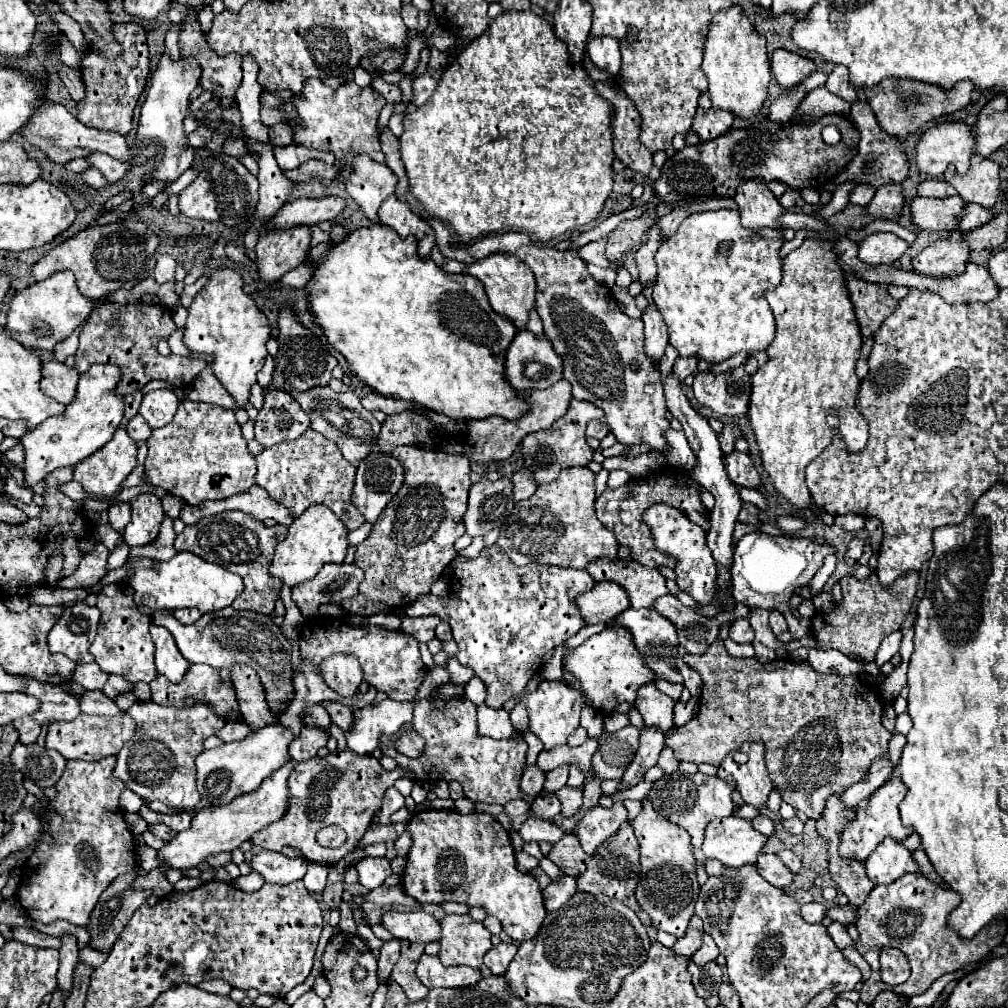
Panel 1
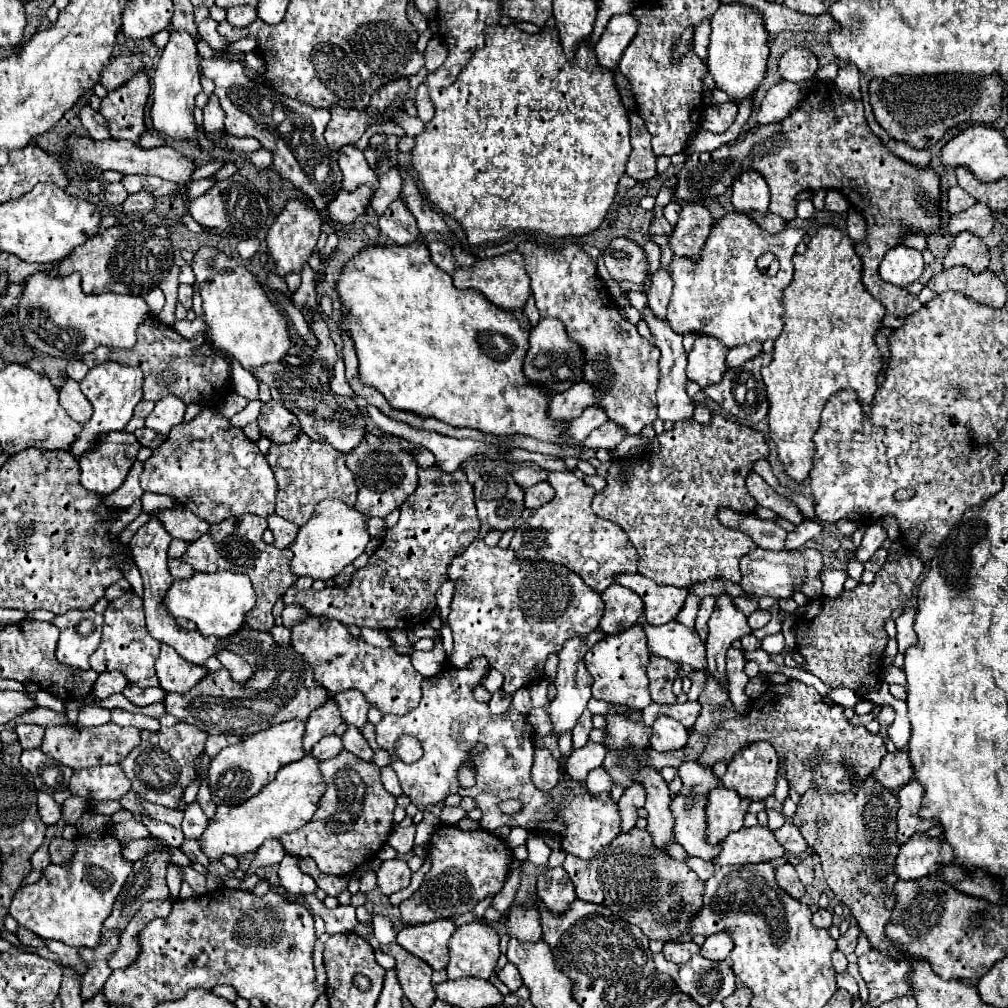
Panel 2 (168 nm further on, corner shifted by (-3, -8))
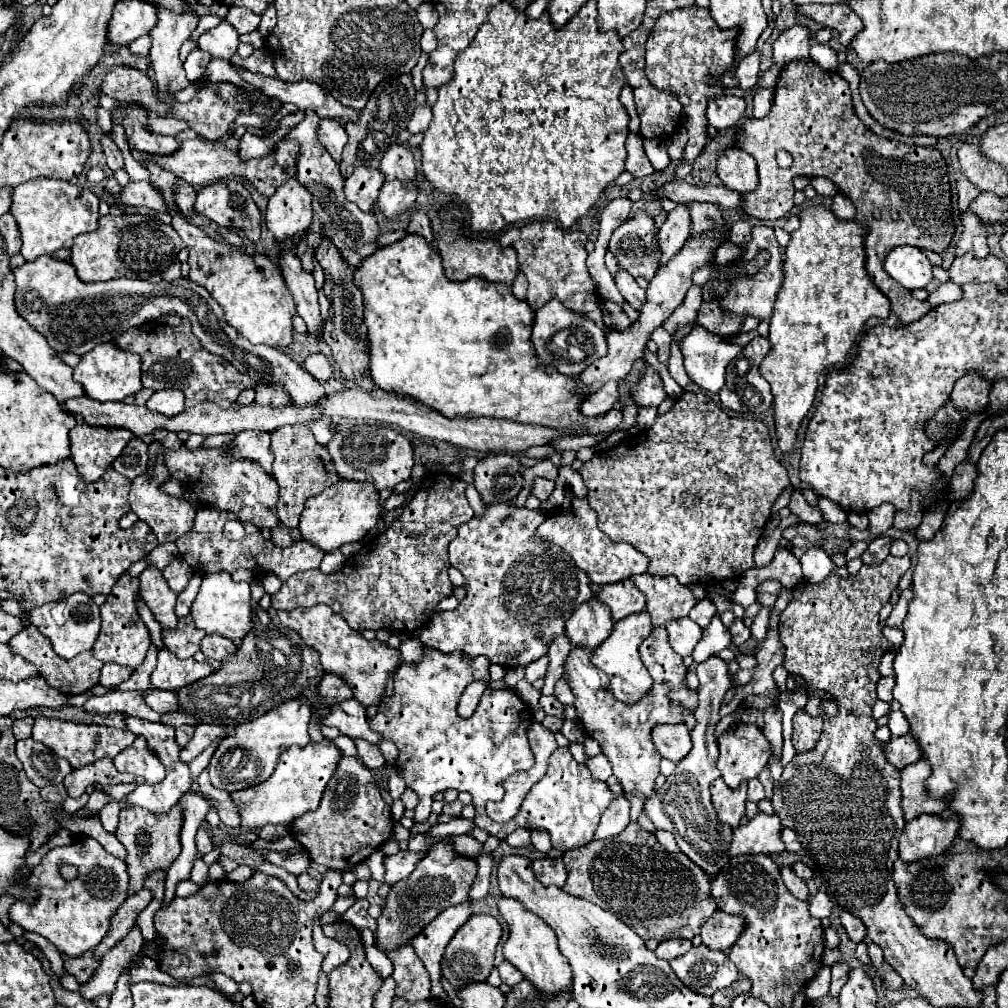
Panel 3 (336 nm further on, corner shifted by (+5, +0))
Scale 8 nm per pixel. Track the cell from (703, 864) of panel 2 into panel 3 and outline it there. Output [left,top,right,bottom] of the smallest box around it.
[655,830,679,852]

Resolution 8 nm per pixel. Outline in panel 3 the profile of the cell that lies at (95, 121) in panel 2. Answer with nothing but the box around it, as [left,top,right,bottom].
[101,134,123,172]

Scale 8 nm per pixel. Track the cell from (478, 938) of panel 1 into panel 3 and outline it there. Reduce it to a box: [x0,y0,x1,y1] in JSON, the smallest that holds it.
[441,914,501,988]

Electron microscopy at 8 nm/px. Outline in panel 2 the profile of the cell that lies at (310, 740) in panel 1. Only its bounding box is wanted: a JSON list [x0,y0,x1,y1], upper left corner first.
[303,700,341,754]

